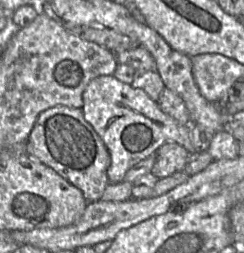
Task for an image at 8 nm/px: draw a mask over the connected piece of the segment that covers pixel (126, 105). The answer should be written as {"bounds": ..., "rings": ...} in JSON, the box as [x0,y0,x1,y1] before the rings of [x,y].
{"bounds":[82,75,195,183],"rings":[[[113,75],[92,79],[82,95],[82,112],[85,120],[93,127],[105,144],[110,164],[107,176],[110,183],[123,181],[126,172],[135,164],[155,154],[166,142],[176,142],[190,152],[195,151],[190,139],[190,124],[181,124],[164,113],[157,101],[131,84],[123,83]]]}

